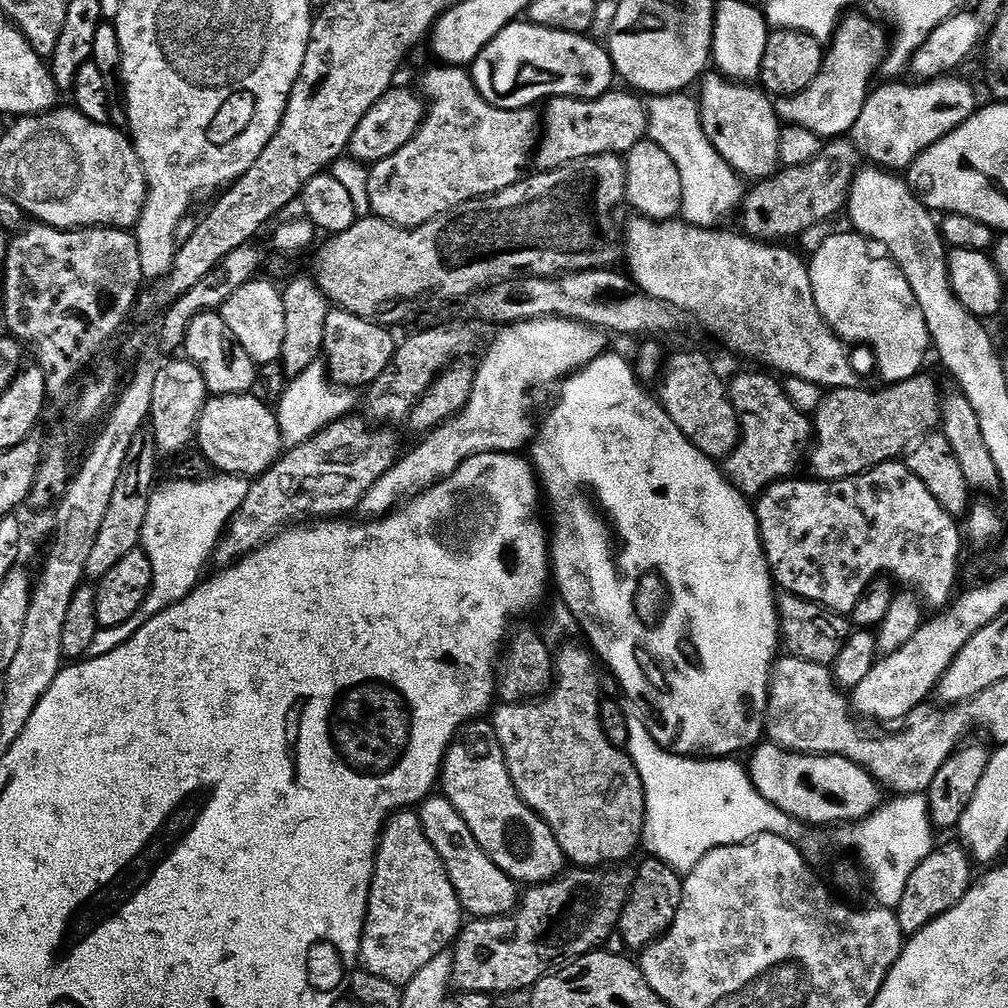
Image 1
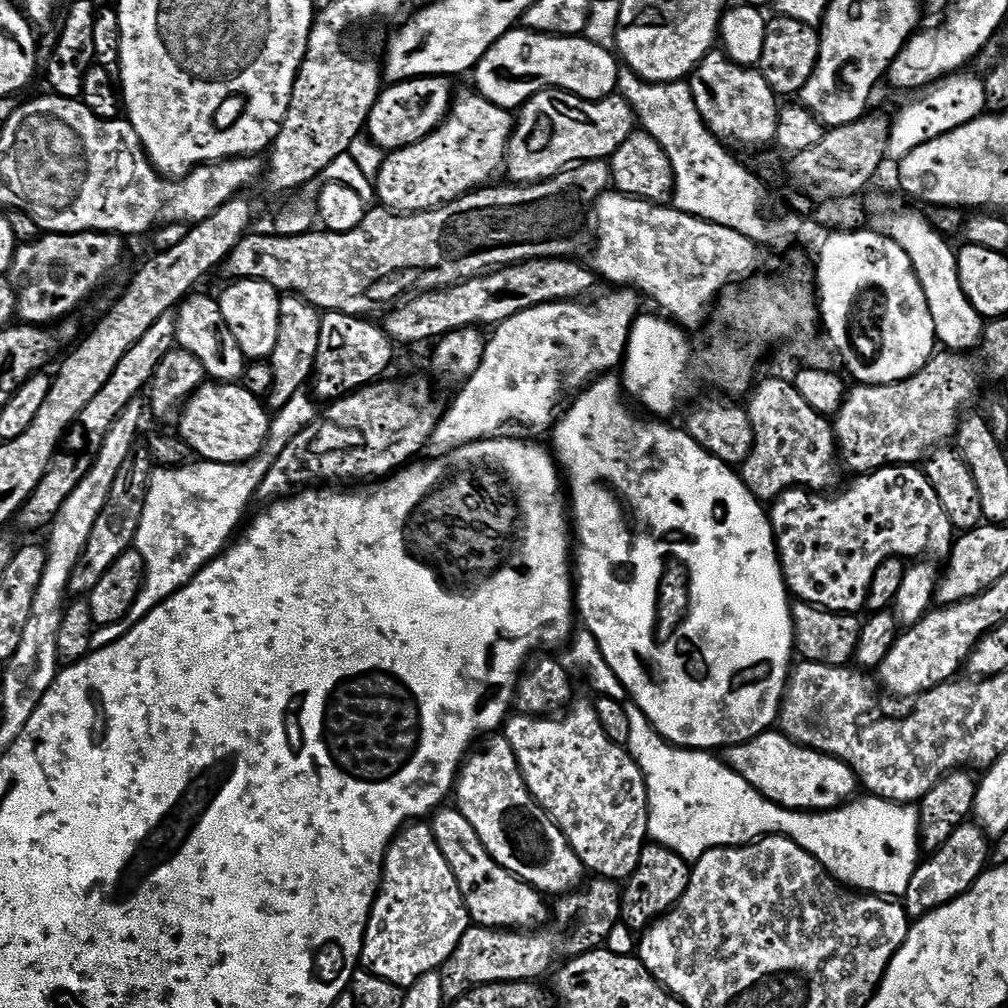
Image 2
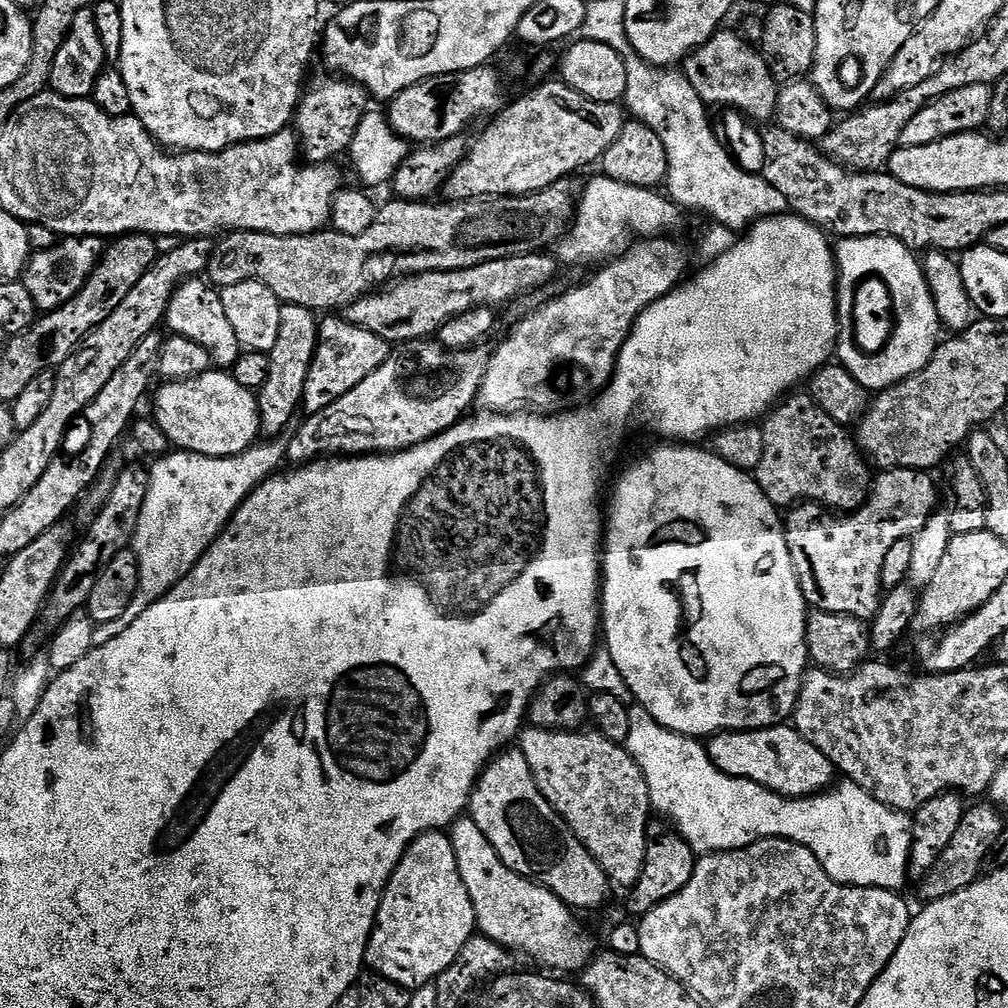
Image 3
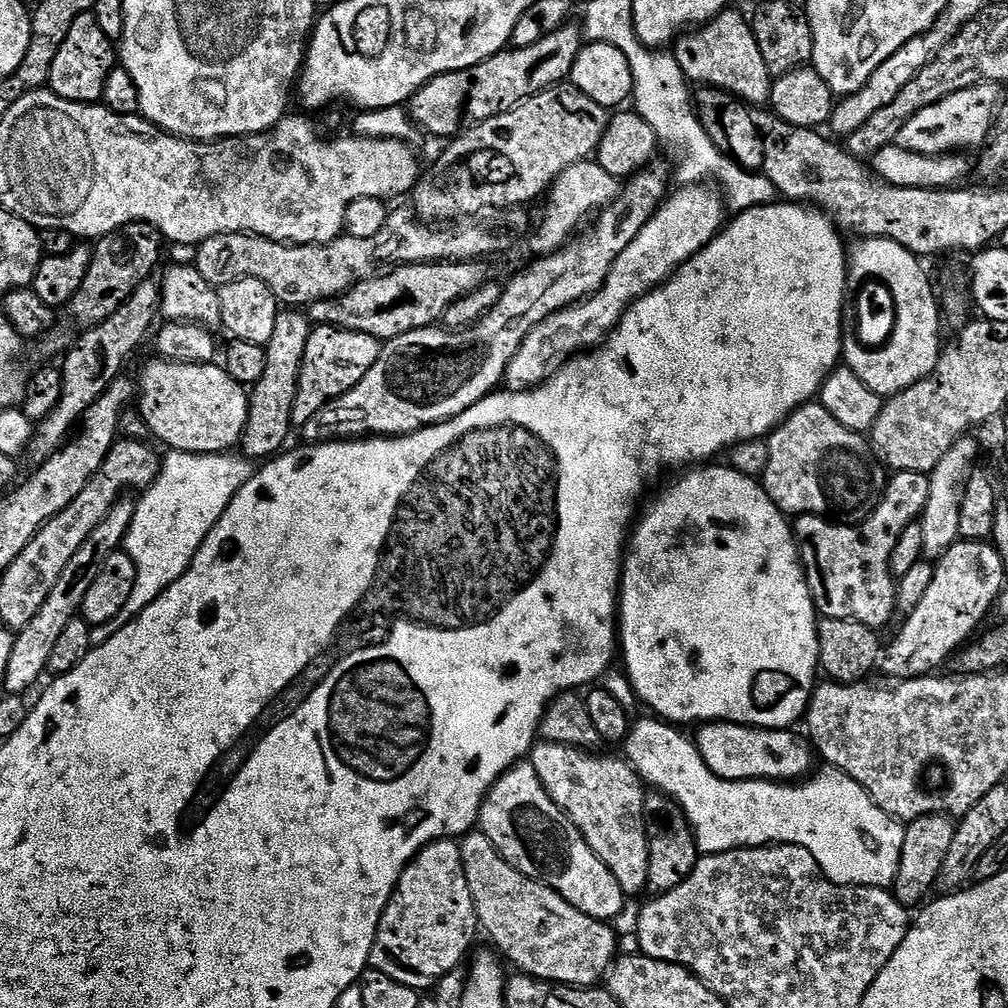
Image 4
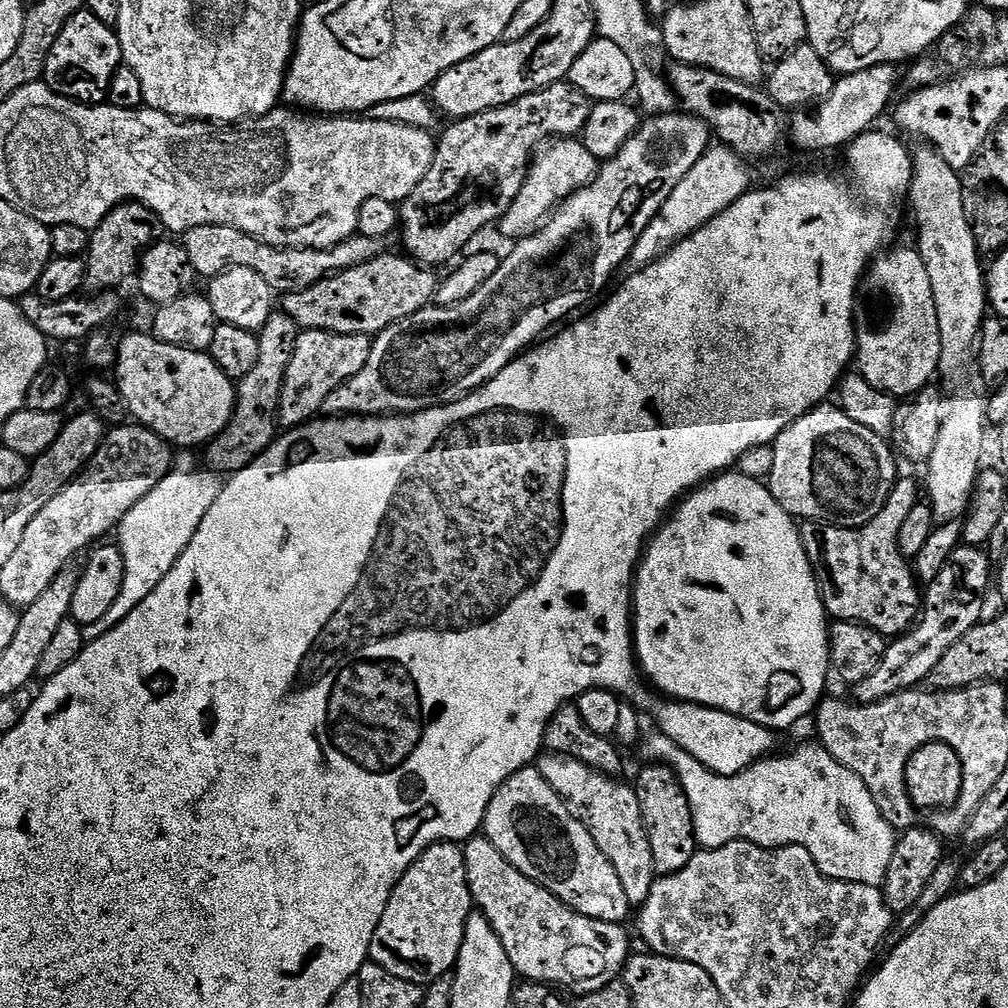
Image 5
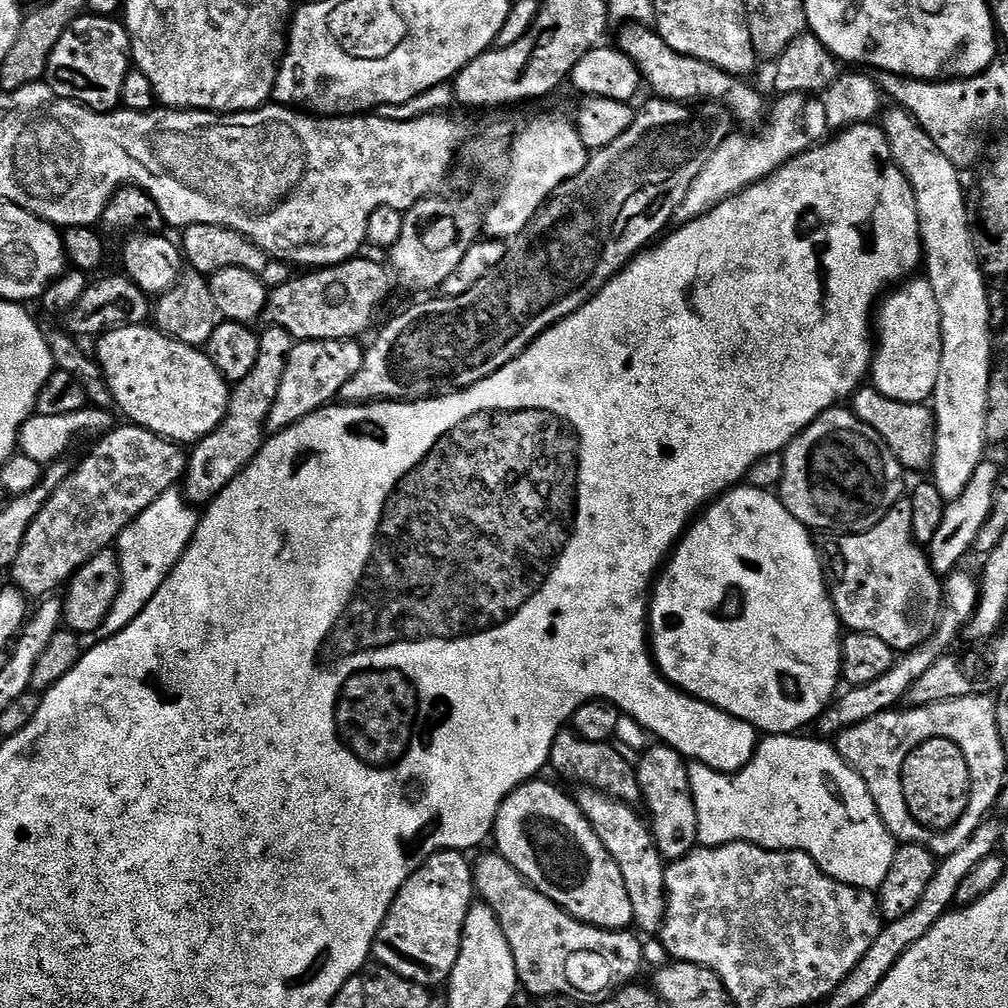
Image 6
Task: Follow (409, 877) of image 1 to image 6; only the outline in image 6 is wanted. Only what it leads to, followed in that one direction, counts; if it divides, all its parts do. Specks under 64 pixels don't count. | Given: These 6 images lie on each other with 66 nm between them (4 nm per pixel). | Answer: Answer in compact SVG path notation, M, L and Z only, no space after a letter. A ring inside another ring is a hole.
M435 852L398 890L380 927L379 943L412 964L396 964L395 971L410 982L443 985L458 962L468 911L474 903L473 865L462 852Z

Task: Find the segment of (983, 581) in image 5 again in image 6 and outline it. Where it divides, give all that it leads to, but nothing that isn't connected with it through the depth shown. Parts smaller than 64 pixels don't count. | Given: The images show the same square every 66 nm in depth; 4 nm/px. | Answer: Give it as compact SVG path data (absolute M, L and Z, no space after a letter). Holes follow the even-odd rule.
M964 571L949 572L943 581L944 610L940 613L940 626L932 635L931 640L923 644L921 648L915 648L912 652L903 653L896 659L894 666L890 670L886 670L886 674L882 674L882 678L874 678L874 682L870 682L861 688L849 687L847 689L848 693L844 697L841 695L839 699L829 704L824 713L814 721L814 728L821 732L817 732L821 737L835 738L850 726L858 726L858 722L866 722L866 718L874 718L874 714L891 712L893 708L903 701L905 694L907 694L915 680L927 668L934 666L934 662L938 662L940 656L945 655L951 649L948 647L959 636L962 636L962 633L967 629L968 621L972 619L972 615L975 614L980 601L979 579L975 575L972 577L970 573Z

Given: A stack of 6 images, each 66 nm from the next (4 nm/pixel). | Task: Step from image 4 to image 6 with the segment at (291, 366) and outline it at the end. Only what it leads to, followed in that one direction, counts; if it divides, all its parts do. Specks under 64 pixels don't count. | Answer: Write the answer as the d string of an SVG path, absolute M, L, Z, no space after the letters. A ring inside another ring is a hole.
M265 327L265 332L259 333L258 362L254 362L254 370L246 374L246 378L235 381L231 385L228 398L228 409L222 418L222 422L210 434L196 441L191 449L188 466L184 470L182 481L182 495L193 506L207 506L216 499L216 496L224 489L234 477L240 475L248 464L264 447L266 439L266 425L270 406L274 404L274 398L278 398L278 386L282 386L282 374L286 371L286 362L290 358L290 350L294 343L292 335L285 328Z

